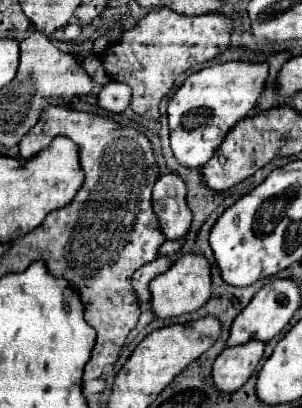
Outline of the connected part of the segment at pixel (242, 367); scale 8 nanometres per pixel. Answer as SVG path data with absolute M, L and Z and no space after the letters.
M251 341L237 347L225 347L213 363L213 379L219 391L237 391L257 369L265 351L263 341Z

